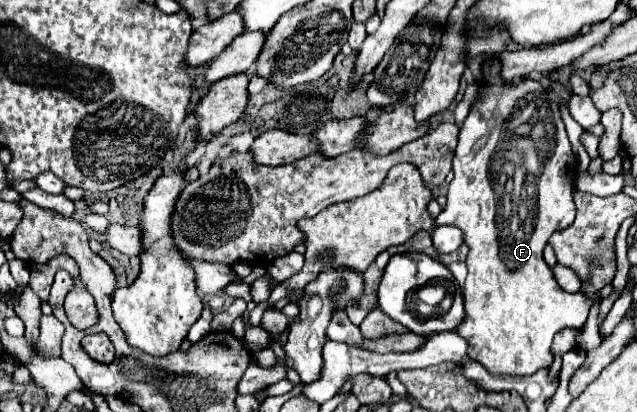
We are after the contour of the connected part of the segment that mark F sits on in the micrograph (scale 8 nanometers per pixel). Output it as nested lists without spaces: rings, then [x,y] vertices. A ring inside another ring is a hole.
[[[497,60],[485,64],[483,74],[487,82],[483,84],[467,120],[461,126],[459,144],[453,158],[455,176],[447,190],[447,206],[435,218],[435,224],[453,224],[461,228],[465,234],[465,244],[469,246],[465,260],[469,276],[463,288],[467,316],[457,330],[457,334],[469,344],[469,360],[479,362],[495,376],[527,376],[553,364],[553,336],[563,328],[581,328],[591,308],[591,300],[583,294],[565,292],[555,282],[551,268],[543,260],[543,248],[547,246],[549,236],[567,228],[575,218],[573,180],[577,162],[559,114],[559,104],[547,96],[541,82],[503,82]],[[531,170],[535,170],[535,190],[527,188],[525,182],[517,184],[515,176],[509,176],[511,172],[529,174]]]

